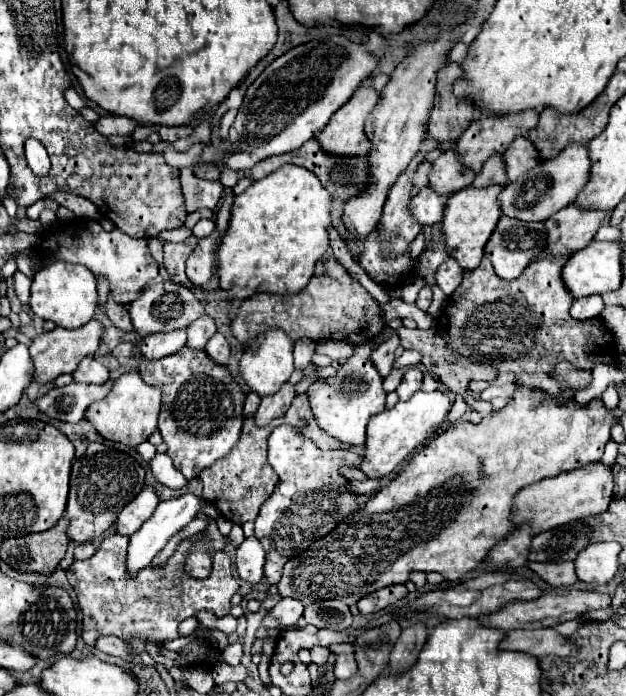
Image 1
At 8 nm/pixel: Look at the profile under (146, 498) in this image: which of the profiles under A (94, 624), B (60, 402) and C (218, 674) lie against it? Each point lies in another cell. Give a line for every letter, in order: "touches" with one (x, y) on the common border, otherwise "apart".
A: touches (122, 534)
B: apart
C: apart

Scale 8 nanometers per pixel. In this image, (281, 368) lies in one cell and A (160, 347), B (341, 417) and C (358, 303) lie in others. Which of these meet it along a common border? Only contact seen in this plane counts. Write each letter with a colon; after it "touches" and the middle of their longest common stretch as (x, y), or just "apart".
A: apart
B: apart
C: touches (272, 327)

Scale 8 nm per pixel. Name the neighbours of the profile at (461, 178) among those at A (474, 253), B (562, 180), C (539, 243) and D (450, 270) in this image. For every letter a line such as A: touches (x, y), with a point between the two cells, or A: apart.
A: touches (460, 189)
B: apart
C: apart
D: apart

